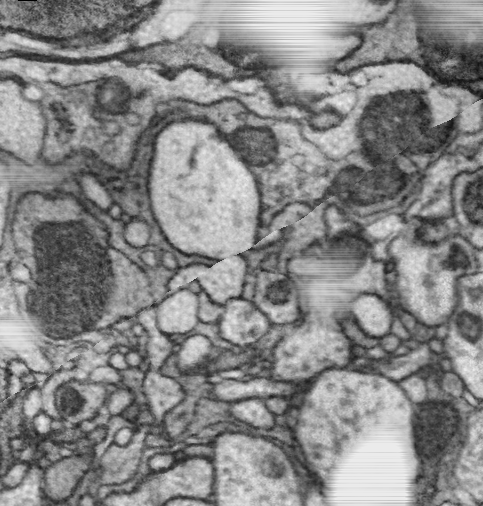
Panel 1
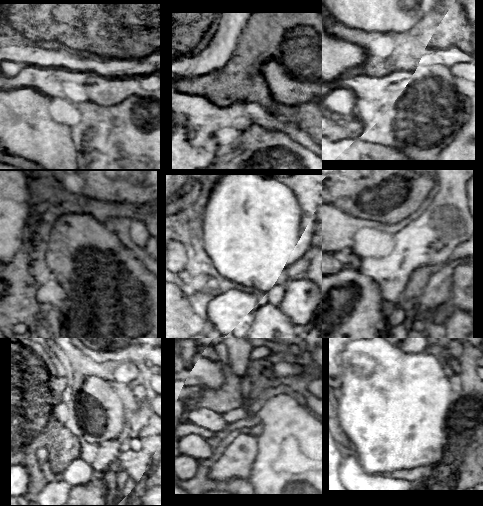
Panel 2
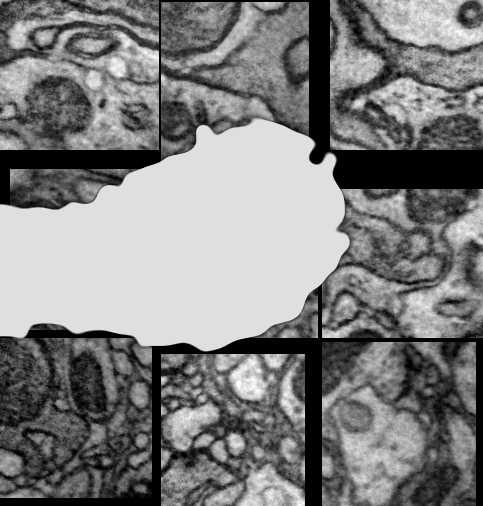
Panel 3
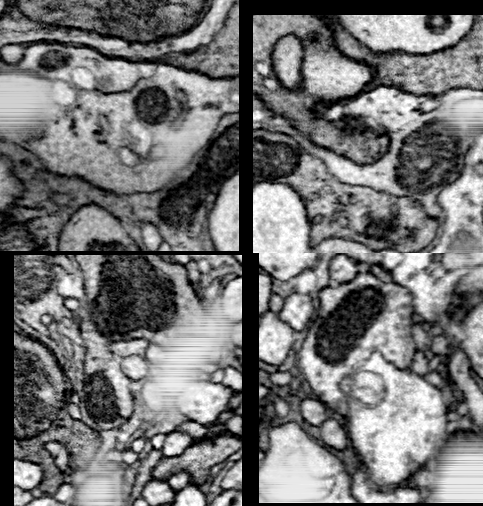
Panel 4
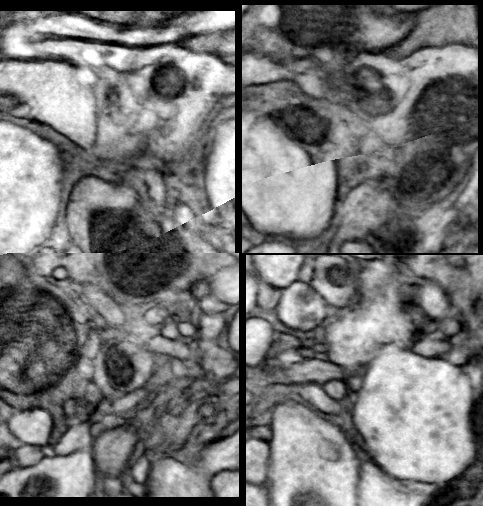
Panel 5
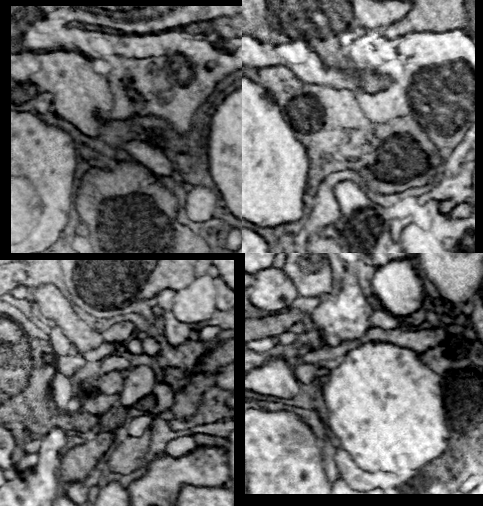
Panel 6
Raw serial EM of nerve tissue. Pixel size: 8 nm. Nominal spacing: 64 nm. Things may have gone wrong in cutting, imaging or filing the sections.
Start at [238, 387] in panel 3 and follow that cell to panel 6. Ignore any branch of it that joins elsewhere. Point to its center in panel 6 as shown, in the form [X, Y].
[274, 292]

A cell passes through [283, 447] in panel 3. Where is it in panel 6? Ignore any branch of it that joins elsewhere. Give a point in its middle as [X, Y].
[306, 374]

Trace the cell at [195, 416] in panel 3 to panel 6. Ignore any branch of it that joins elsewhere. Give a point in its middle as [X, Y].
[113, 363]

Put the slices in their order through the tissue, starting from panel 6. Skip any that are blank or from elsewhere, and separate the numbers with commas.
6, 1, 5, 2, 4, 3

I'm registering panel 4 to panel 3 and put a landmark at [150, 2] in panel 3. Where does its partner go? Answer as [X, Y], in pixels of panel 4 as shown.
[113, 13]

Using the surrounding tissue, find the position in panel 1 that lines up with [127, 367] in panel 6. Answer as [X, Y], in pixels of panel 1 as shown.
[110, 379]

